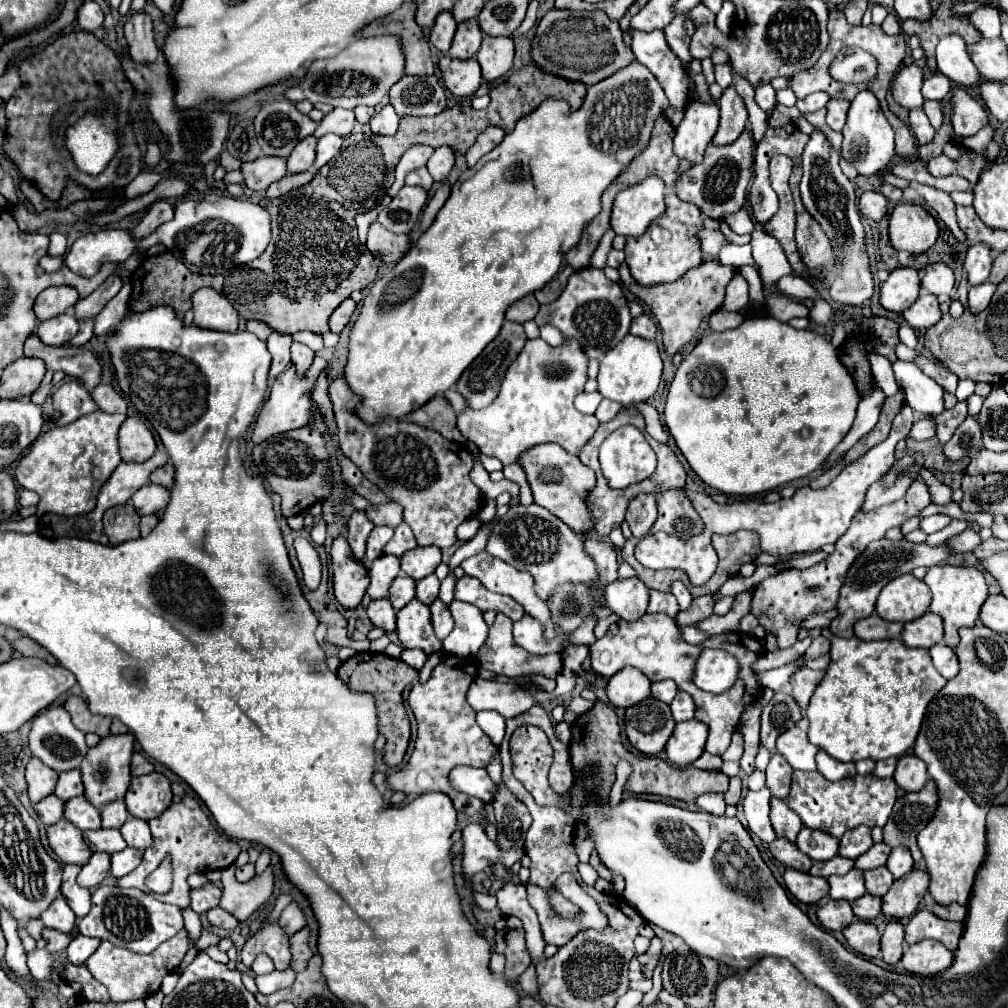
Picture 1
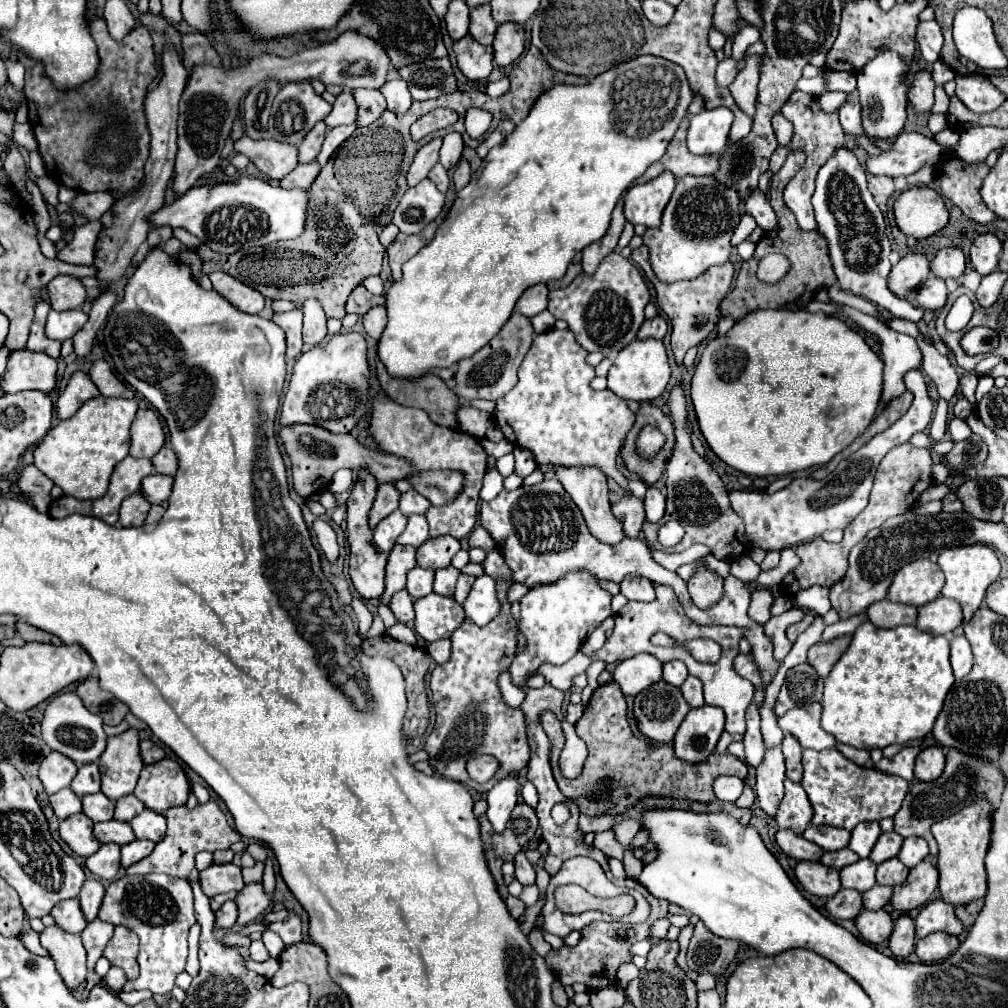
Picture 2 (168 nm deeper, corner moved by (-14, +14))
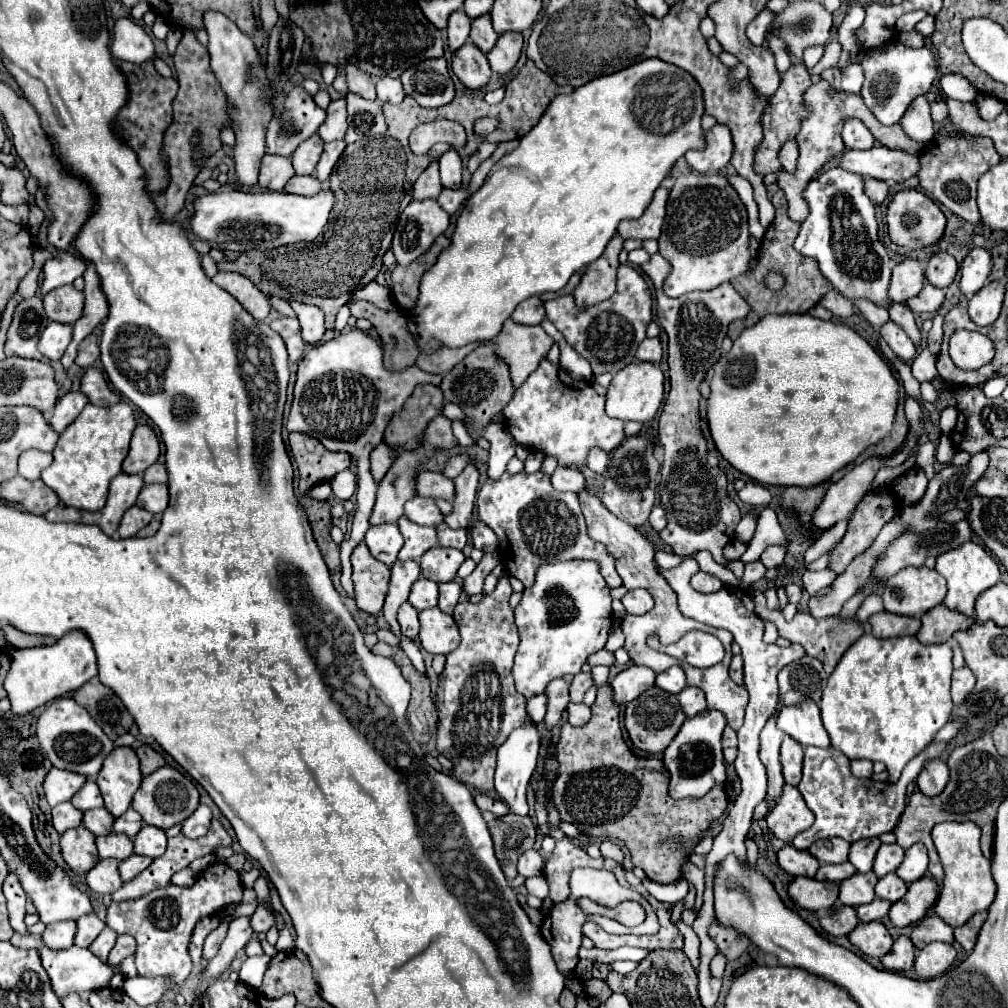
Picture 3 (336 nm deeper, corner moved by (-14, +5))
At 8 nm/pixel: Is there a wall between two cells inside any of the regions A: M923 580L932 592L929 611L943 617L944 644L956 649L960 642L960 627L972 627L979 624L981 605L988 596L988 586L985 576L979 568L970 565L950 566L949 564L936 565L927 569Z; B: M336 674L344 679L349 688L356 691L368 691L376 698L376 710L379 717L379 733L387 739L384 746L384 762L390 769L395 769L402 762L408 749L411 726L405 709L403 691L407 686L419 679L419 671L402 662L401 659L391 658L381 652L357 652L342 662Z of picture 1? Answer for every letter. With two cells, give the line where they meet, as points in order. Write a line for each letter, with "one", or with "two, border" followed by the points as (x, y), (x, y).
A: one
B: one

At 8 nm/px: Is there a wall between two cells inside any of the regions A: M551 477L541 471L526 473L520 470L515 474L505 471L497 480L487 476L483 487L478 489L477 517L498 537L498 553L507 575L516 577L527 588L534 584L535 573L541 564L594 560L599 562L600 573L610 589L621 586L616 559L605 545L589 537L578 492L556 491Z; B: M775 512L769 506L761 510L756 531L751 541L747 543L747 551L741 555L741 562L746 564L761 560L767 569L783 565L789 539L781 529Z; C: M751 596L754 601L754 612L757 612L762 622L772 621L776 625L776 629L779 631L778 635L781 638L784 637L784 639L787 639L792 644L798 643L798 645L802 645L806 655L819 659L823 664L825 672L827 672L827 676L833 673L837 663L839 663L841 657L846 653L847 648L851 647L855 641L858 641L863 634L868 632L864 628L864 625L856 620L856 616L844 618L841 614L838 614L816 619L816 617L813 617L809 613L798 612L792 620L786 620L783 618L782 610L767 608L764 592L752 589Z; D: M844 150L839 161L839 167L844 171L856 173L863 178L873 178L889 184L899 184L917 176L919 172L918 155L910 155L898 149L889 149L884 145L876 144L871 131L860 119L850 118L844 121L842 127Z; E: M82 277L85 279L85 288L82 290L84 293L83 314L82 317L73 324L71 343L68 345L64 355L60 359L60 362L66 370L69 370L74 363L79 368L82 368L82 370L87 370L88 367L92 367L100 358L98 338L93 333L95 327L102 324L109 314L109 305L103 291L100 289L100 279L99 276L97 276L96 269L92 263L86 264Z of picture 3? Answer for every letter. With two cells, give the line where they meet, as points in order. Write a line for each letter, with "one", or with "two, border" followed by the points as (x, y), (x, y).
A: one
B: two, border (785, 546), (778, 544), (769, 545), (760, 554), (760, 559)
C: one
D: two, border (875, 144), (866, 149), (845, 149)
E: two, border (92, 334), (89, 334), (78, 345), (74, 362)

